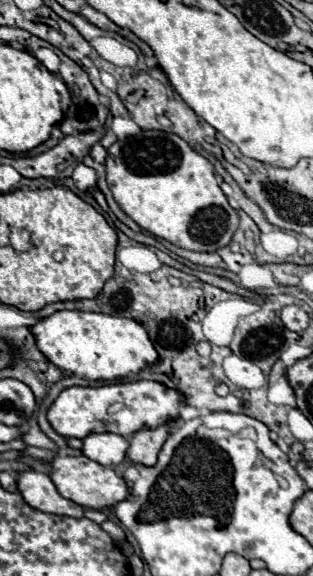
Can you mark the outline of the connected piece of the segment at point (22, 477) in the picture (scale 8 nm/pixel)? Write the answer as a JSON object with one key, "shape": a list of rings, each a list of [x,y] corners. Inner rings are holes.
{"shape":[[[38,470],[18,472],[16,482],[18,482],[18,490],[22,498],[36,510],[74,516],[74,518],[80,518],[84,514],[82,506],[60,496],[52,478],[46,476],[44,472],[38,472]]]}

